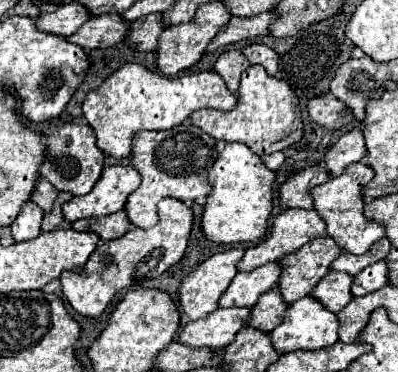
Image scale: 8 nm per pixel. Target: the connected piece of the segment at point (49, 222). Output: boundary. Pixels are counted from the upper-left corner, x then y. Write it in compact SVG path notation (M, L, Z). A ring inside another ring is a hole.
M60 193L58 199L54 201L54 209L50 213L44 215L44 221L42 221L42 231L54 231L54 229L64 229L64 227L70 227L68 221L62 219L62 205L66 201L70 201L72 195L70 193Z

